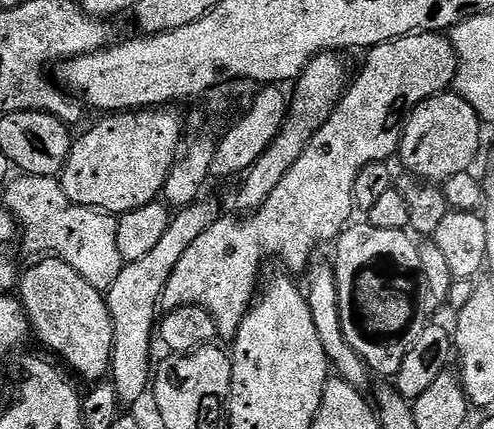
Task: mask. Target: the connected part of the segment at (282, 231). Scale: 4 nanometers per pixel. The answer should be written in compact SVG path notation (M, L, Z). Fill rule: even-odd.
M420 32L418 36L404 36L390 44L370 48L364 56L365 65L361 73L354 80L352 77L345 95L330 114L329 121L313 135L303 154L299 154L295 166L283 174L283 182L279 182L267 200L251 214L222 215L211 226L207 226L207 230L203 230L203 234L191 242L183 258L175 262L175 270L171 270L171 278L167 278L167 286L161 295L162 309L181 308L184 304L200 306L207 310L207 314L211 314L218 337L222 341L225 339L225 342L232 341L258 295L257 279L261 276L261 263L268 256L278 256L290 268L290 273L304 273L314 259L313 251L320 244L332 245L350 223L349 215L355 212L353 191L359 170L371 162L388 161L388 156L396 157L401 146L401 129L409 113L427 98L446 91L457 76L457 52L453 49L452 39L445 34Z

